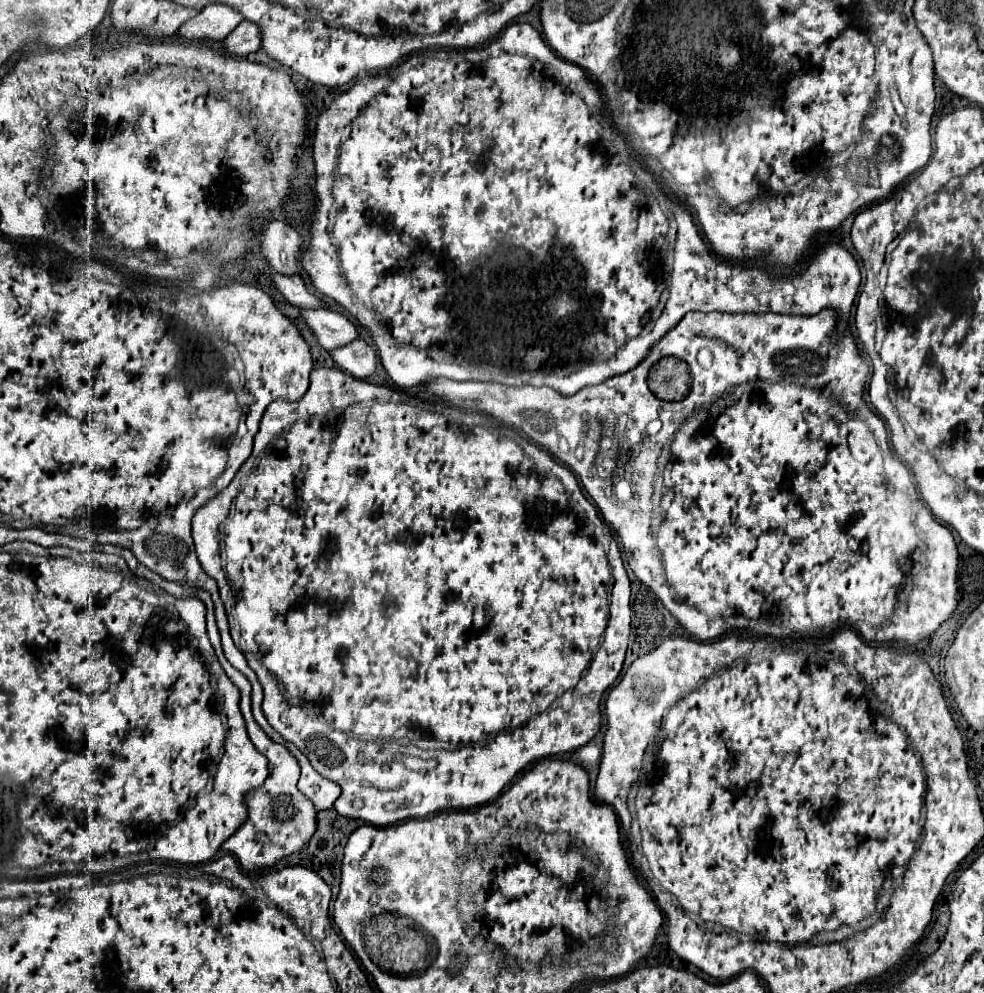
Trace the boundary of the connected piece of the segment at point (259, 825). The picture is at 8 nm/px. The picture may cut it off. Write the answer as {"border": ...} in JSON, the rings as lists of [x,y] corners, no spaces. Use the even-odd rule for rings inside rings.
{"border":[[[105,544],[105,546],[97,546],[97,550],[99,550],[99,552],[105,552],[105,554],[115,554],[115,556],[125,558],[127,564],[129,564],[129,568],[131,568],[131,572],[133,572],[135,576],[143,576],[143,578],[151,580],[155,586],[163,588],[163,590],[169,592],[171,596],[175,596],[175,598],[195,596],[195,598],[199,598],[199,600],[205,604],[205,608],[207,608],[207,632],[209,632],[209,640],[211,640],[211,644],[213,644],[213,648],[215,648],[215,654],[217,654],[217,658],[219,658],[223,670],[227,672],[227,676],[235,682],[235,686],[237,686],[239,692],[241,692],[241,704],[239,704],[239,706],[241,706],[241,714],[243,714],[245,724],[247,724],[249,738],[251,738],[251,742],[255,744],[255,748],[257,748],[261,754],[265,754],[267,760],[269,760],[269,776],[267,776],[267,780],[265,780],[261,786],[257,786],[257,788],[253,788],[251,792],[247,792],[247,796],[245,796],[245,804],[247,804],[247,812],[249,812],[247,820],[243,822],[243,826],[241,826],[231,838],[225,840],[225,844],[221,846],[221,850],[233,854],[233,856],[239,860],[243,872],[247,872],[247,874],[257,874],[257,872],[261,872],[261,870],[273,868],[279,860],[283,860],[285,856],[291,856],[293,852],[301,850],[301,848],[311,840],[311,836],[313,836],[315,830],[317,830],[317,810],[315,810],[315,806],[311,806],[311,802],[297,790],[299,764],[297,764],[297,760],[293,758],[293,754],[291,754],[283,744],[273,742],[273,740],[259,728],[259,724],[253,720],[253,714],[251,714],[251,684],[249,684],[249,680],[247,680],[239,670],[235,670],[235,668],[227,662],[227,658],[225,658],[225,654],[223,654],[219,630],[217,630],[215,616],[213,616],[211,594],[209,594],[207,590],[191,590],[191,588],[185,588],[185,586],[181,586],[181,584],[163,580],[159,574],[155,574],[153,570],[149,570],[149,568],[145,568],[141,562],[137,562],[137,558],[133,556],[133,552],[127,550],[127,548],[119,548],[119,546],[113,546],[113,544]]]}

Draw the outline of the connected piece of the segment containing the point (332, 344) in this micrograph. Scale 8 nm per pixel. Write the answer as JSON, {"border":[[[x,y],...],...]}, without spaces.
{"border":[[[299,308],[299,312],[325,350],[341,348],[359,336],[355,326],[331,308]]]}

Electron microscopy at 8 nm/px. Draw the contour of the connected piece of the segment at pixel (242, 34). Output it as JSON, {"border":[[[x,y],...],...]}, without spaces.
{"border":[[[243,20],[235,30],[227,34],[227,38],[223,40],[223,50],[233,56],[245,56],[257,52],[259,44],[261,44],[259,28],[253,22]]]}

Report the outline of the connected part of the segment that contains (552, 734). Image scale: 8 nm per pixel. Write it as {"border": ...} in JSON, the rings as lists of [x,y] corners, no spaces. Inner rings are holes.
{"border":[[[317,368],[317,370],[311,372],[311,386],[309,386],[307,394],[305,394],[299,402],[275,400],[275,402],[271,402],[271,404],[267,406],[265,416],[261,418],[261,428],[259,428],[259,432],[255,434],[253,454],[249,456],[249,460],[241,466],[241,470],[237,472],[237,476],[233,478],[233,482],[225,488],[225,492],[221,492],[215,500],[211,500],[211,506],[205,504],[205,506],[199,508],[197,514],[193,516],[193,540],[195,540],[197,556],[199,556],[199,562],[201,562],[203,570],[205,570],[211,578],[215,578],[217,584],[219,584],[219,594],[221,594],[221,600],[223,600],[223,606],[225,606],[225,612],[227,612],[227,620],[229,620],[229,626],[231,626],[231,634],[235,636],[235,640],[237,640],[237,644],[239,644],[237,634],[239,634],[239,626],[241,626],[241,636],[243,636],[245,642],[247,642],[247,650],[249,650],[249,652],[255,652],[255,656],[259,656],[259,660],[255,660],[253,654],[249,654],[245,648],[241,648],[243,654],[245,654],[245,658],[247,658],[247,662],[249,662],[249,666],[255,670],[255,674],[257,674],[259,680],[261,680],[261,686],[263,686],[263,692],[265,692],[265,698],[263,698],[263,712],[265,712],[267,722],[269,722],[285,740],[293,742],[293,744],[309,758],[311,766],[313,766],[321,776],[325,776],[325,778],[337,782],[337,784],[343,788],[343,794],[341,794],[339,800],[335,802],[335,810],[337,810],[339,814],[349,816],[349,818],[359,818],[359,820],[371,822],[373,826],[379,826],[379,828],[389,826],[389,824],[395,824],[395,822],[401,822],[401,820],[405,820],[405,818],[425,818],[425,816],[431,816],[431,814],[441,812],[441,810],[467,810],[467,808],[473,808],[473,806],[481,806],[481,804],[485,804],[485,802],[489,802],[489,800],[495,800],[495,798],[503,792],[503,788],[505,788],[523,768],[527,768],[529,764],[533,764],[533,762],[537,762],[537,760],[543,760],[543,758],[549,758],[549,756],[561,756],[561,754],[565,754],[565,752],[577,750],[579,746],[587,744],[587,742],[599,732],[599,728],[601,728],[601,698],[603,698],[603,694],[613,686],[613,682],[617,680],[617,676],[619,676],[619,672],[621,672],[621,668],[623,668],[623,660],[625,660],[625,652],[627,652],[627,642],[629,642],[631,634],[631,582],[629,578],[627,578],[627,572],[624,568],[621,554],[619,554],[619,546],[617,546],[618,541],[610,527],[600,518],[598,511],[591,506],[591,502],[587,502],[587,498],[581,494],[573,472],[568,470],[565,465],[555,460],[549,452],[545,452],[543,448],[530,441],[521,430],[515,430],[515,428],[511,428],[511,426],[505,426],[503,422],[495,420],[504,428],[503,430],[508,430],[508,428],[512,430],[513,433],[509,433],[509,435],[505,436],[505,434],[501,432],[501,428],[497,428],[497,424],[493,424],[493,420],[487,420],[487,414],[484,414],[486,416],[477,416],[475,410],[465,410],[465,408],[459,408],[459,406],[457,406],[457,408],[458,409],[455,409],[446,404],[439,405],[437,403],[434,404],[429,401],[423,401],[416,396],[407,395],[404,392],[384,385],[353,378],[353,376],[349,376],[349,374],[345,374],[343,370],[337,370],[337,368]],[[275,436],[279,436],[277,442],[273,444],[273,448],[271,448],[269,452],[263,454],[263,448],[265,448],[271,440],[275,440]],[[535,500],[537,500],[537,516],[529,514],[529,504],[531,504],[533,510],[535,510]],[[286,692],[287,696],[291,698],[291,702],[309,702],[308,704],[300,705],[306,705],[314,716],[309,716],[301,706],[289,704],[285,695]]]}

